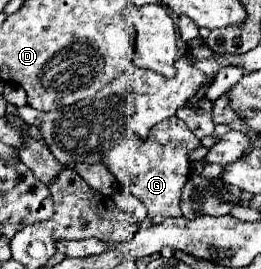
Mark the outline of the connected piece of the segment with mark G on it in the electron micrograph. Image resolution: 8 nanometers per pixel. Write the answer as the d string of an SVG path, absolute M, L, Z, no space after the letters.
M177 118L163 120L149 132L145 140L139 138L123 138L111 150L103 156L103 164L115 174L117 182L129 190L133 196L137 196L149 210L149 218L159 224L165 218L181 216L179 210L179 198L181 188L189 180L189 150L201 146L199 138Z

